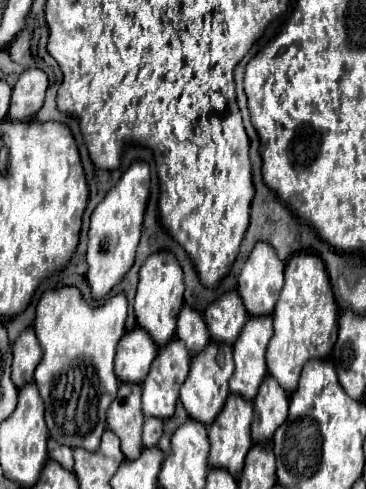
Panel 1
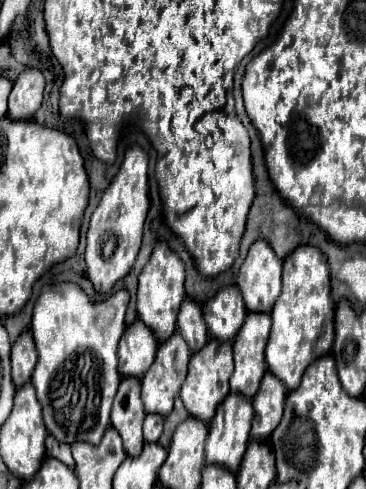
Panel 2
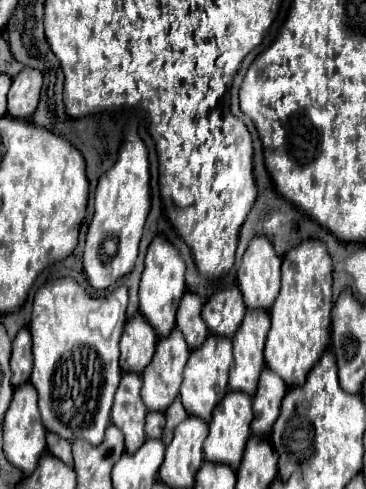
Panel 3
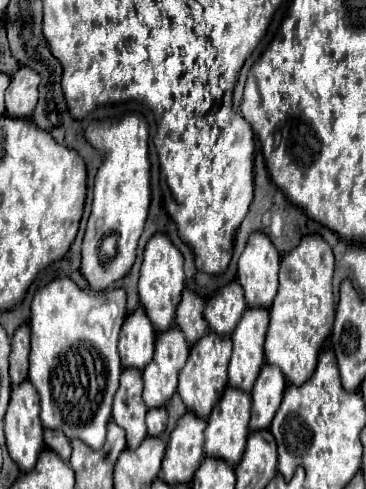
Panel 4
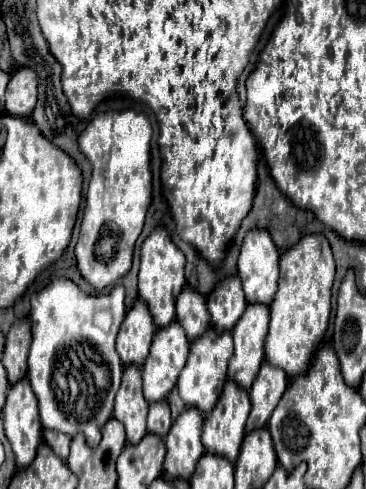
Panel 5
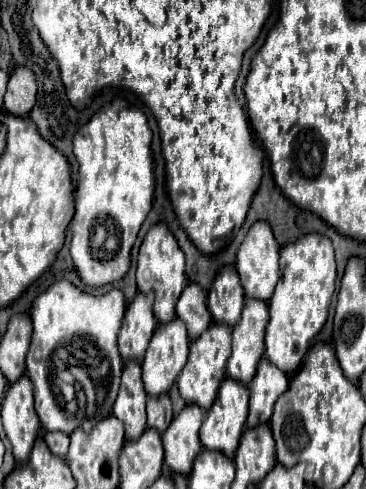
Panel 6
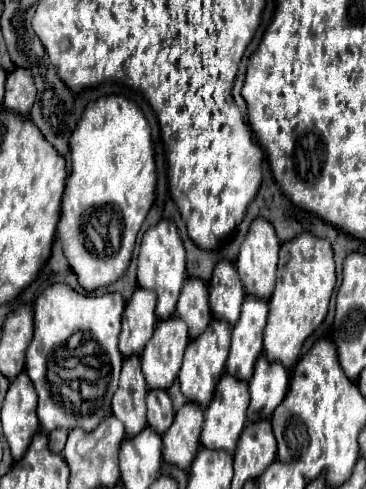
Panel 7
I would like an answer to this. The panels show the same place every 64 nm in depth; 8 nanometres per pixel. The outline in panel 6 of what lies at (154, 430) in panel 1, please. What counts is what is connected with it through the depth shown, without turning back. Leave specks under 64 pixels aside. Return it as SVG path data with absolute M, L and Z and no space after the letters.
M168 394L148 398L148 428L158 430L160 434L172 422L172 404Z

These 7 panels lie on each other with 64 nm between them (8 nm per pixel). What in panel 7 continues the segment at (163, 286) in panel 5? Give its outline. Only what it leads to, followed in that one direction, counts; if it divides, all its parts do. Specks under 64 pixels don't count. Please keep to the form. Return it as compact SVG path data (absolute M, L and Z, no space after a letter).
M160 220L156 226L148 228L148 232L142 238L140 244L140 254L138 254L138 284L142 288L154 290L158 296L156 302L156 316L160 320L168 318L174 314L176 308L176 300L180 296L182 284L186 280L186 254L184 254L184 246L178 234L178 228L172 220Z

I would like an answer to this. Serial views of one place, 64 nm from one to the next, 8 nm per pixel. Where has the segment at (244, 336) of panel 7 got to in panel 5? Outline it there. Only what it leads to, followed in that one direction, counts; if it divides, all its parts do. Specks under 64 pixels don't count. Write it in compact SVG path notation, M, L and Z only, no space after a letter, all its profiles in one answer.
M248 304L244 316L236 322L236 328L232 328L234 356L228 362L228 380L234 380L244 390L252 386L252 380L256 378L256 372L264 360L264 338L268 334L268 320L270 320L270 310L266 304Z

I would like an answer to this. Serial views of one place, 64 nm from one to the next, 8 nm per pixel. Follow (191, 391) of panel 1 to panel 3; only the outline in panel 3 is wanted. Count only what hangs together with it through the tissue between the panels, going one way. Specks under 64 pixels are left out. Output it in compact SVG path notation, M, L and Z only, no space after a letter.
M208 336L204 344L196 350L192 350L190 360L184 368L184 382L180 388L180 398L188 414L198 416L202 420L210 420L212 408L224 398L228 392L228 370L232 366L232 342L224 336Z

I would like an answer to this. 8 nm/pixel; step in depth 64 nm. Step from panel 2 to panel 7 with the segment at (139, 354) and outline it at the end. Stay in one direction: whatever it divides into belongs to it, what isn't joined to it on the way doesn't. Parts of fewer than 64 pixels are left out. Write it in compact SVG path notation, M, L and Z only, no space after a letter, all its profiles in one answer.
M136 288L132 298L126 302L120 332L122 356L140 354L144 350L144 344L150 340L154 326L158 322L154 306L156 306L156 294L148 292L146 288Z

